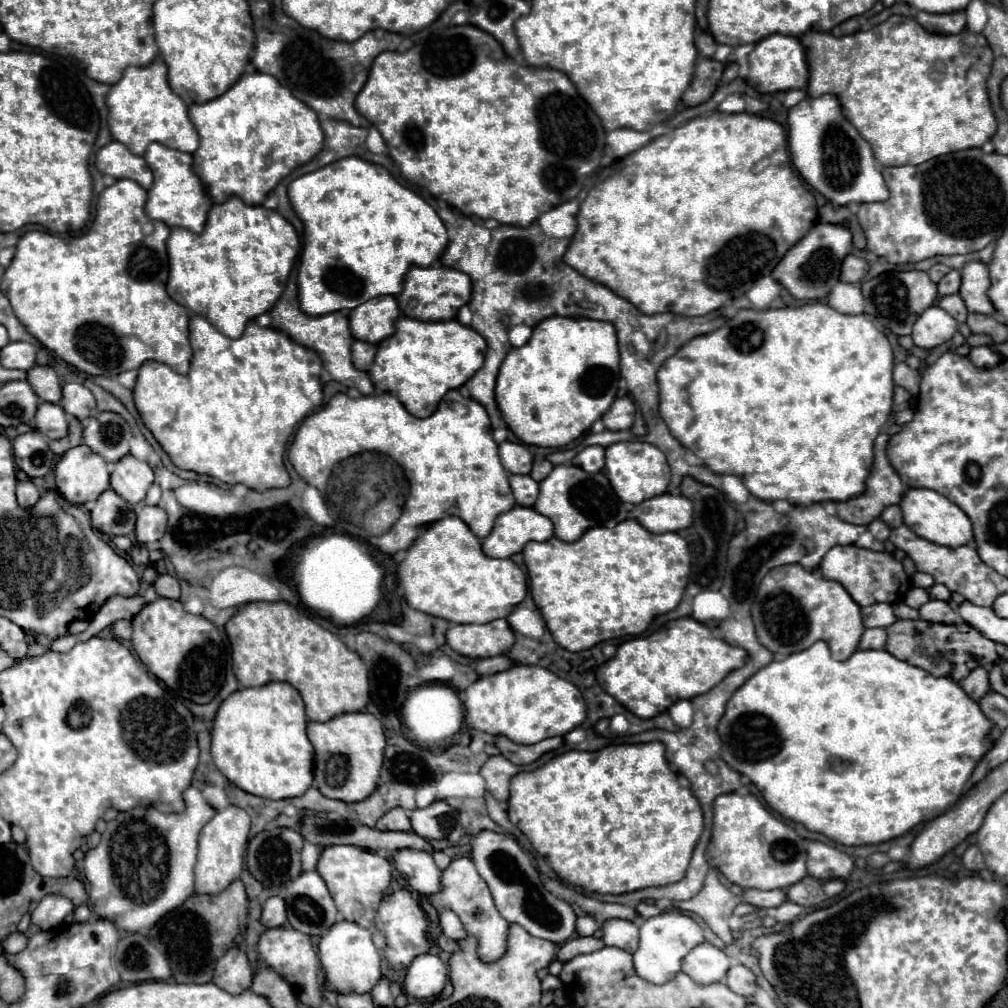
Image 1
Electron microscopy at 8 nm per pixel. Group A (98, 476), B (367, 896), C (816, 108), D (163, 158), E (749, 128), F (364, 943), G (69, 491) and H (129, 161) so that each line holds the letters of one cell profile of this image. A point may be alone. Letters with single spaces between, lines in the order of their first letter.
A G
B
C
D
E
F
H

